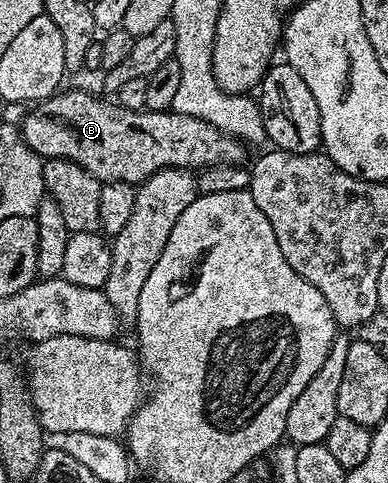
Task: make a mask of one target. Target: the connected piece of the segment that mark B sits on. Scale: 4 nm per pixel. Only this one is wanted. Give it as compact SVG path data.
M60 90L48 100L40 100L30 109L31 113L21 123L21 133L26 142L42 158L71 160L80 164L93 178L101 182L116 180L136 186L153 174L166 168L202 170L226 164L243 164L246 161L248 145L235 136L217 130L201 118L177 114L173 111L149 112L133 108L121 108L118 103L98 100L87 92L66 92Z

